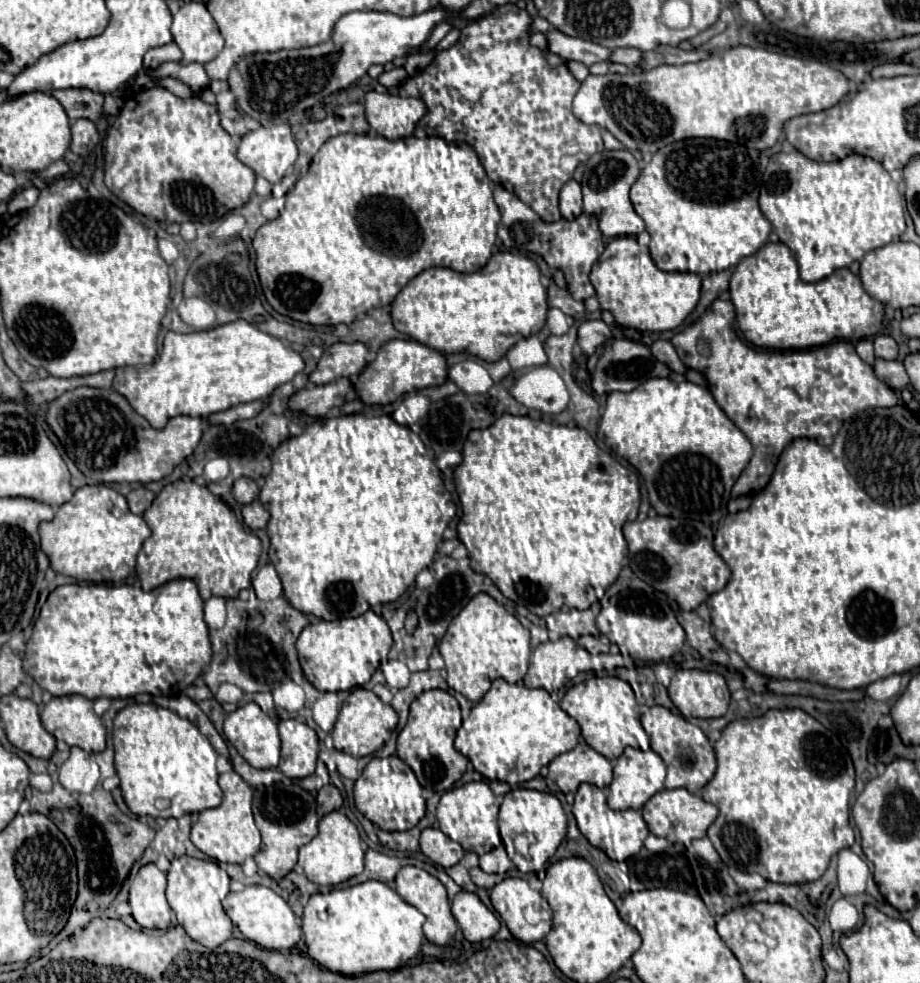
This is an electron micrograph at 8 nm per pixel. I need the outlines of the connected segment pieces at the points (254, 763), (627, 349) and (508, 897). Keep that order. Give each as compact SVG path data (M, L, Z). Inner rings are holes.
M245 703L237 711L229 713L229 717L225 719L225 725L223 725L223 733L225 733L227 741L239 751L239 755L243 755L243 759L251 767L255 767L255 769L277 767L279 751L281 751L277 723L269 715L265 715L257 703Z
M611 339L609 343L597 347L597 351L587 361L587 369L591 373L591 387L597 395L609 395L611 391L633 391L653 377L669 377L671 373L667 365L653 357L647 345L631 339Z
M509 877L509 879L503 879L503 881L501 881L501 883L499 883L499 885L495 885L495 887L493 887L493 889L491 889L491 891L489 891L489 897L491 897L491 903L493 903L493 909L495 909L495 911L497 911L497 913L499 913L499 917L501 917L501 919L503 919L503 921L505 921L505 923L507 923L507 927L509 927L509 931L511 931L511 933L513 933L513 937L515 937L515 939L517 939L517 941L521 941L521 943L527 943L527 945L529 945L529 943L535 943L535 941L541 941L541 939L545 939L545 935L547 935L547 934L548 934L548 933L549 933L549 931L551 931L551 927L552 927L552 922L551 922L551 917L552 917L552 916L551 916L551 915L552 915L552 911L551 911L551 909L550 909L550 906L549 906L549 904L548 904L548 903L547 903L547 901L546 901L546 900L545 900L545 899L541 899L541 895L539 895L539 891L533 891L533 889L531 889L531 887L529 887L529 883L527 883L527 881L523 881L523 879L511 879L511 877ZM530 907L533 907L533 908L534 908L534 909L535 909L535 910L537 910L537 911L542 911L542 910L543 910L543 911L544 911L544 910L545 910L545 911L547 911L547 912L550 912L550 913L551 913L551 915L550 915L550 914L549 914L549 913L547 913L547 914L548 914L548 917L549 917L549 920L550 920L550 921L539 921L539 923L537 923L537 925L531 925L531 923L527 923L527 919L525 919L525 909L527 909L527 908L530 908Z

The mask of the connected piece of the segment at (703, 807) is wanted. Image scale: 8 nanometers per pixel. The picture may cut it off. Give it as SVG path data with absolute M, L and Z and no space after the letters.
M661 789L643 807L643 819L653 835L665 837L673 843L683 843L687 847L691 845L693 839L707 837L707 829L717 815L719 809L715 805L703 801L699 795L689 793L687 789Z

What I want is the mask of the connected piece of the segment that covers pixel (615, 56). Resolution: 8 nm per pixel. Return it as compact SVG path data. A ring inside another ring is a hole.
M613 49L611 51L611 63L623 63L627 67L637 67L641 59L639 49Z

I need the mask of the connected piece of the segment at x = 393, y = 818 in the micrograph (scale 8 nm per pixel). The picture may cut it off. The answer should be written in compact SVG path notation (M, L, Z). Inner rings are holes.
M397 755L385 759L373 757L363 769L361 777L355 781L353 795L355 795L355 807L383 831L407 831L415 827L419 819L423 819L427 809L415 773Z

